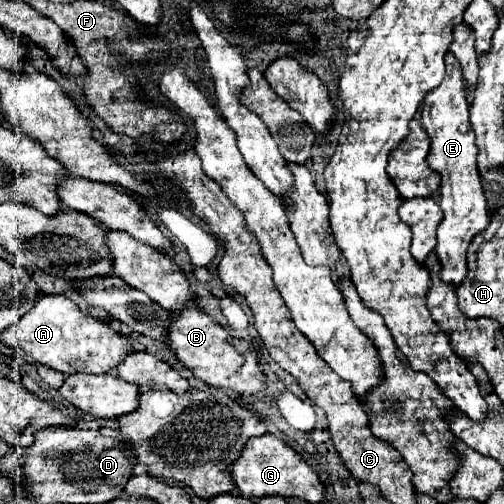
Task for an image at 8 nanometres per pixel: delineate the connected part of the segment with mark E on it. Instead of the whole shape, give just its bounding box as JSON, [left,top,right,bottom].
[422,52,490,288]

